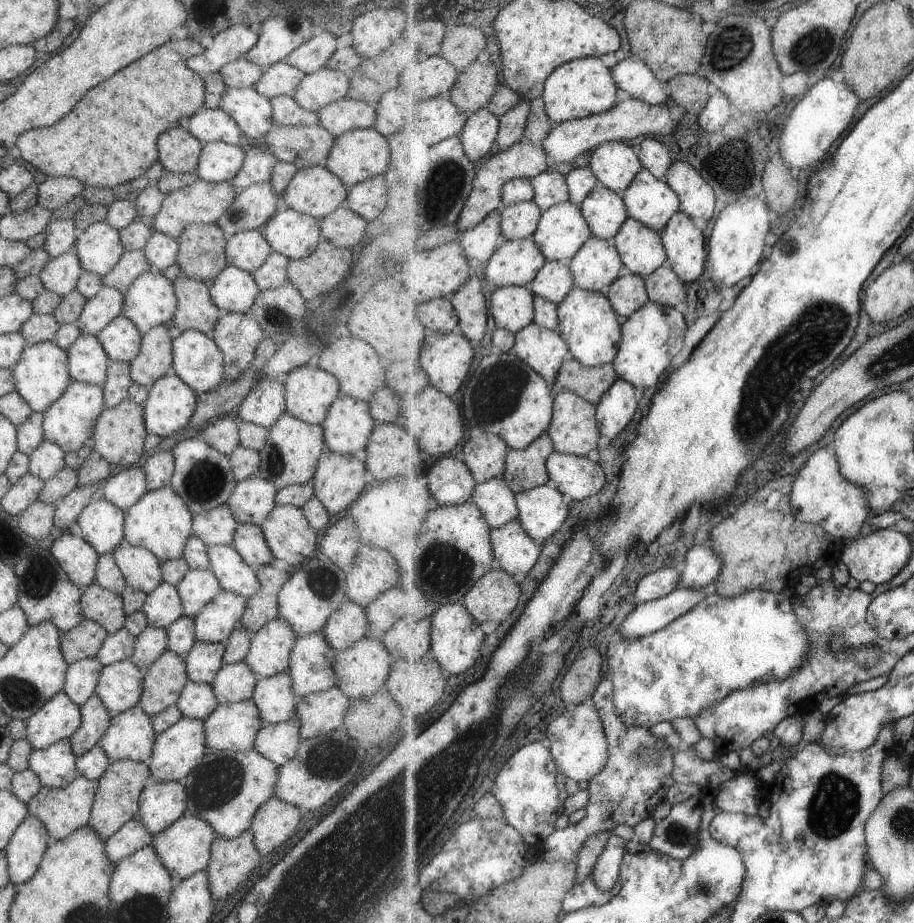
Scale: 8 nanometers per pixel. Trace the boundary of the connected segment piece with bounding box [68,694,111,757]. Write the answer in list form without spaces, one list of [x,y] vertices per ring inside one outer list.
[[[94,694],[83,702],[79,710],[79,726],[68,738],[72,753],[76,757],[85,754],[102,737],[111,718],[99,697]]]

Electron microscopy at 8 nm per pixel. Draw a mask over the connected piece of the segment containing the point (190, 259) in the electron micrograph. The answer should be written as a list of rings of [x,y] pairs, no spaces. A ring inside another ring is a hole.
[[[192,222],[176,236],[174,262],[187,278],[208,284],[226,264],[225,237],[215,223]]]

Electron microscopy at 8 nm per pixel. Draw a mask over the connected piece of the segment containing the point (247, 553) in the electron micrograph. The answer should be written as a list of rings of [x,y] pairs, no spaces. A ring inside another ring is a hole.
[[[239,523],[230,545],[241,560],[252,568],[269,564],[274,558],[259,525]]]

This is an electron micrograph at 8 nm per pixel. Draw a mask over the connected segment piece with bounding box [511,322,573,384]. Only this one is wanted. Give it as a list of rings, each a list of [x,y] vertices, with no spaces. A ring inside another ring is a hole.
[[[535,322],[516,334],[511,352],[519,355],[551,384],[555,384],[565,362],[573,358],[570,346],[561,333]]]

